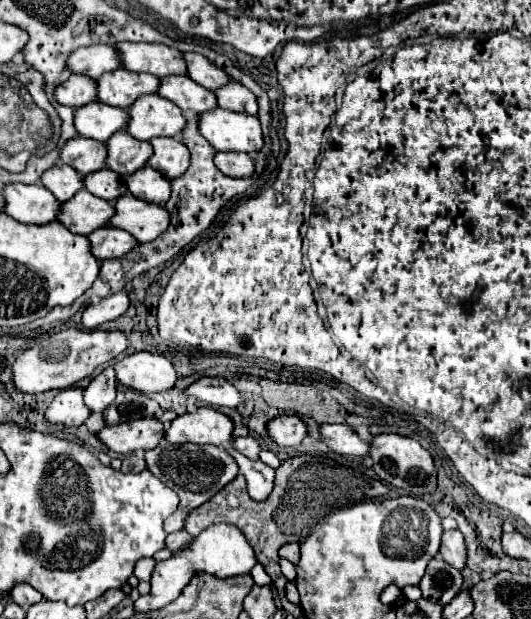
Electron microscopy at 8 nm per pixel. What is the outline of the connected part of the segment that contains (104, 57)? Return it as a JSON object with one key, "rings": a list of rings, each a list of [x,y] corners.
{"rings":[[[86,46],[86,48],[78,48],[68,58],[68,70],[92,78],[118,70],[120,66],[122,66],[122,56],[116,50],[116,46]]]}

